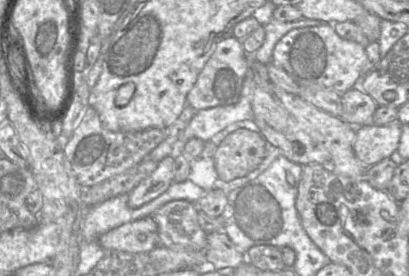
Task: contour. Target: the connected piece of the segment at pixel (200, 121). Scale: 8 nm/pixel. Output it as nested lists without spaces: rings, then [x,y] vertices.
[[[248,68],[239,100],[232,105],[216,106],[197,111],[180,134],[170,156],[174,159],[182,154],[185,143],[191,138],[199,138],[207,142],[230,124],[242,120],[253,120],[252,98],[255,87],[253,73]]]

